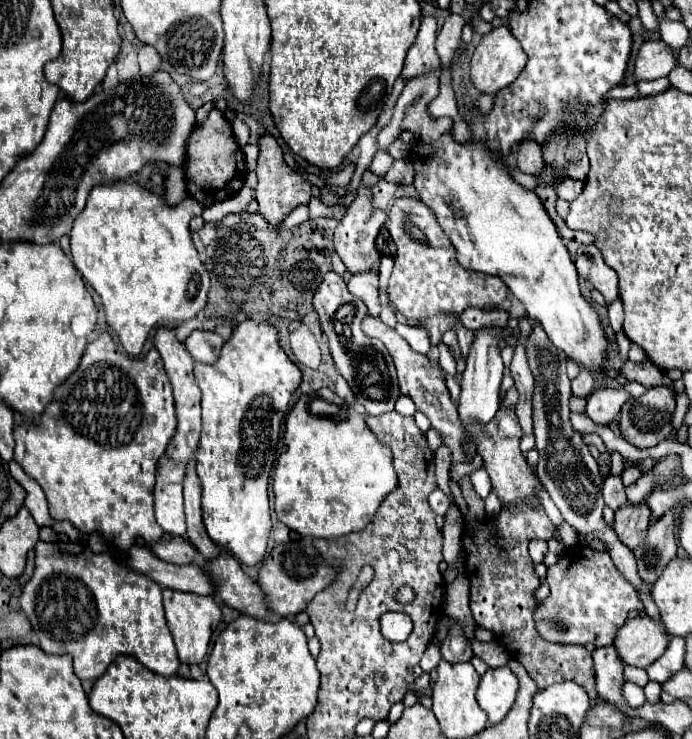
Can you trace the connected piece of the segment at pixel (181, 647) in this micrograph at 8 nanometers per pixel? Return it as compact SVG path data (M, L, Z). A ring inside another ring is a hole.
M164 590L164 610L166 610L168 628L176 642L180 662L182 664L200 664L208 652L212 632L220 624L220 616L222 616L214 598L198 596L198 594L190 594L190 592L178 592L178 590Z

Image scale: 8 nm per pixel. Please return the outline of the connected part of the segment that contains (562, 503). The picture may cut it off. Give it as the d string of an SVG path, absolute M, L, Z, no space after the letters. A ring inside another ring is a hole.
M532 320L532 326L534 326L532 334L526 340L526 356L528 356L532 376L534 376L532 420L534 420L536 450L540 452L540 460L536 464L536 474L540 478L540 482L544 484L544 488L548 490L554 504L558 506L558 510L562 512L564 520L576 532L592 534L592 536L600 538L602 542L606 542L608 552L610 552L616 568L624 574L624 578L634 588L650 592L650 584L646 584L638 578L638 572L634 566L634 554L630 550L626 550L626 546L622 546L622 542L618 542L618 536L614 534L614 530L604 524L604 518L602 518L604 478L600 476L598 462L592 458L592 454L588 452L588 446L582 442L582 436L570 424L568 402L572 398L572 390L570 390L570 380L566 376L568 358L566 358L566 354L562 354L562 350L558 350L550 342L550 338L546 336L546 332L542 330L542 326L536 320Z

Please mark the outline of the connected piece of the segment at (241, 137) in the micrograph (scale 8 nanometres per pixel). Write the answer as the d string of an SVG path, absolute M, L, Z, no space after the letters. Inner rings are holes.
M235 118L231 121L231 128L234 135L234 138L240 148L243 148L249 143L249 128L248 126L240 119Z

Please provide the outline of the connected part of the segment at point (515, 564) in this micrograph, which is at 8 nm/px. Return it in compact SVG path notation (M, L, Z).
M528 504L522 508L504 508L494 522L480 522L480 526L464 538L466 576L472 582L470 610L476 626L500 634L510 655L524 664L540 688L572 680L580 684L592 700L596 700L598 692L590 652L584 646L548 642L538 634L534 624L534 612L540 606L534 592L538 590L540 580L532 572L534 562L528 554L528 542L532 538L552 538L552 534L554 526L546 512Z

